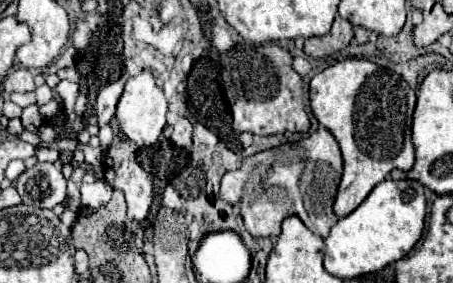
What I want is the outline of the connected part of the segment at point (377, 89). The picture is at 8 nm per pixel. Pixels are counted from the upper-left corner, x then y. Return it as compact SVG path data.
M345 59L311 79L311 111L317 121L337 139L343 153L343 177L335 199L335 215L345 217L355 211L371 189L393 169L409 171L415 163L411 143L411 119L415 91L397 73L367 59Z

